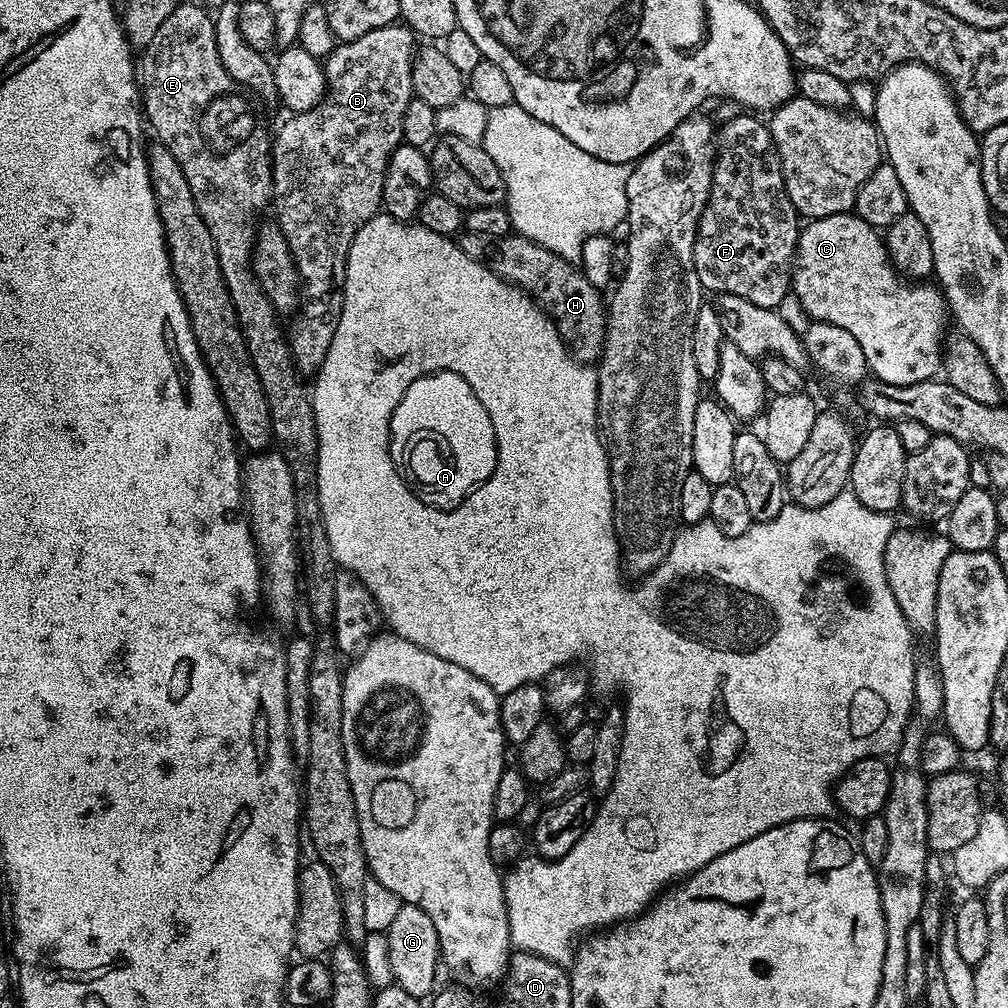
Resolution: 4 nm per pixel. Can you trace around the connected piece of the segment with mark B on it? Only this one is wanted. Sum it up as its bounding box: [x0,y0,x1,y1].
[271,22,418,374]

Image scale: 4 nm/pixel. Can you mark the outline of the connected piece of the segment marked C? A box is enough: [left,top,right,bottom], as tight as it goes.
[791,212,950,386]

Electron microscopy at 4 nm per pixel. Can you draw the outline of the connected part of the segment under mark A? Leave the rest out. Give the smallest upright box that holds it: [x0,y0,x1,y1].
[388,372,496,508]

